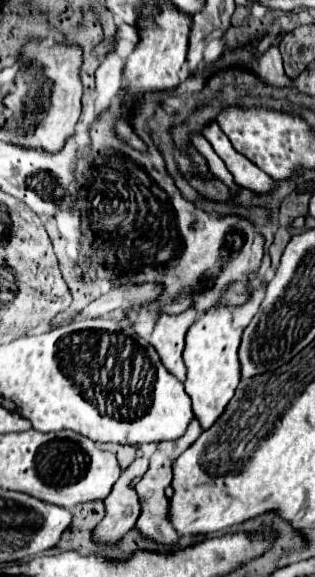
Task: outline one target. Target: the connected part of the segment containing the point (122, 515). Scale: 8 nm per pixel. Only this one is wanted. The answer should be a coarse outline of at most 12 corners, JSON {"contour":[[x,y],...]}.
{"contour":[[136,458],[104,500],[106,514],[92,530],[96,544],[114,546],[136,524],[140,500],[132,480],[148,460]]}

